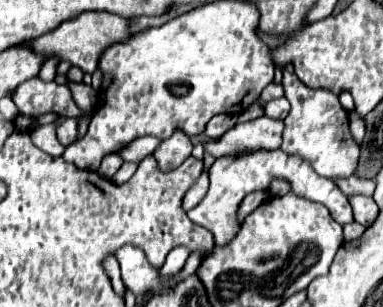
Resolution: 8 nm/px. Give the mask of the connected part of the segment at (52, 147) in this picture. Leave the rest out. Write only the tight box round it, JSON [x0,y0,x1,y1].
[31,117,67,156]

